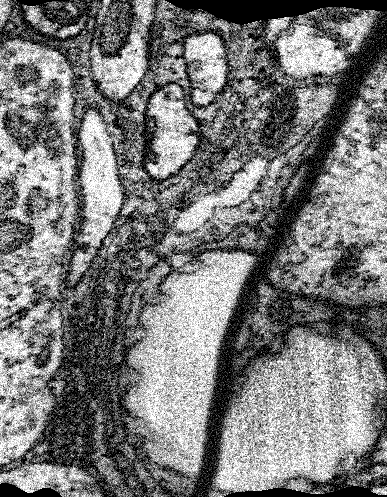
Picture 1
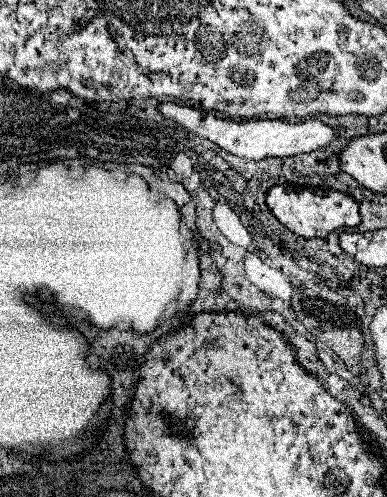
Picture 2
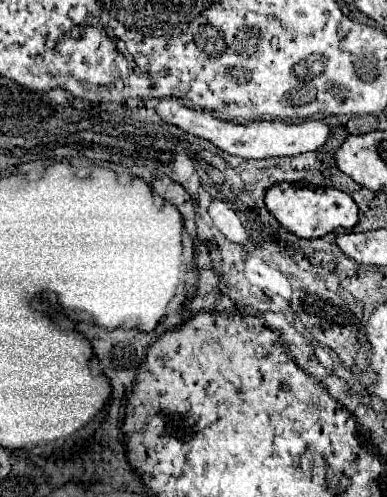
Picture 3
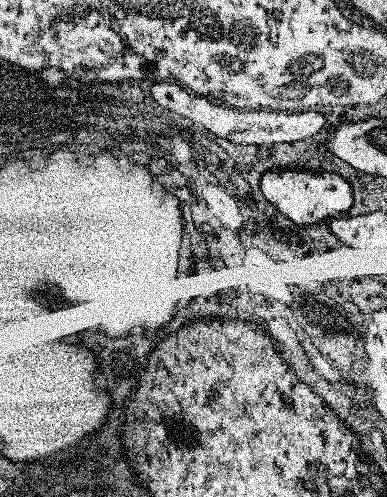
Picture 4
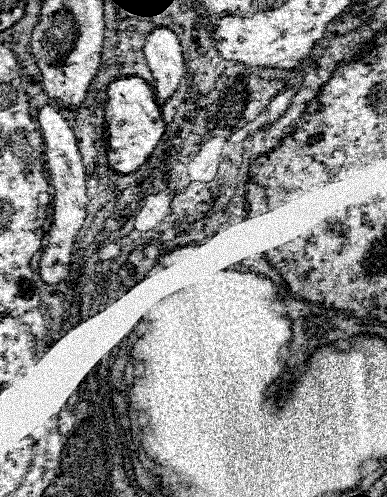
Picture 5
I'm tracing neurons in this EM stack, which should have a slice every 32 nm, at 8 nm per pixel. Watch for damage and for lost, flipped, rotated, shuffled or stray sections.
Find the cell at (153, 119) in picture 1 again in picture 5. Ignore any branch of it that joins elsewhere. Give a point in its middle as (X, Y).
(135, 122)

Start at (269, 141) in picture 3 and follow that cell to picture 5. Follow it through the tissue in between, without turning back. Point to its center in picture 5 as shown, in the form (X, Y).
(67, 176)

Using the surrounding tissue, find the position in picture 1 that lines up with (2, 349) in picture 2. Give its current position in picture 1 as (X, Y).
(269, 432)

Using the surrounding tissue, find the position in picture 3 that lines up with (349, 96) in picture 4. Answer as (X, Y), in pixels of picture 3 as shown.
(350, 102)

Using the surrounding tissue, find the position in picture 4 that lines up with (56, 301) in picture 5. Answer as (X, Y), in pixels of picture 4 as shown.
(133, 95)

